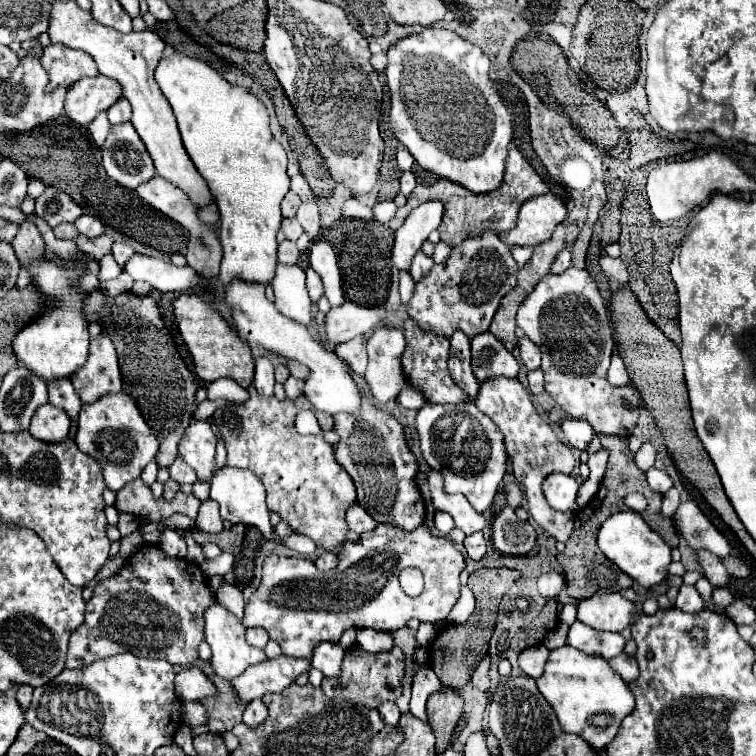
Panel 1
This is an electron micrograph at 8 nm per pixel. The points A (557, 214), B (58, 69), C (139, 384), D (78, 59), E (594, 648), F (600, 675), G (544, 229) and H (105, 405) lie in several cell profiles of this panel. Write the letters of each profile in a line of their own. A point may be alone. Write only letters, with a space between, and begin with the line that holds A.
A G
B D
C
E
F
H

